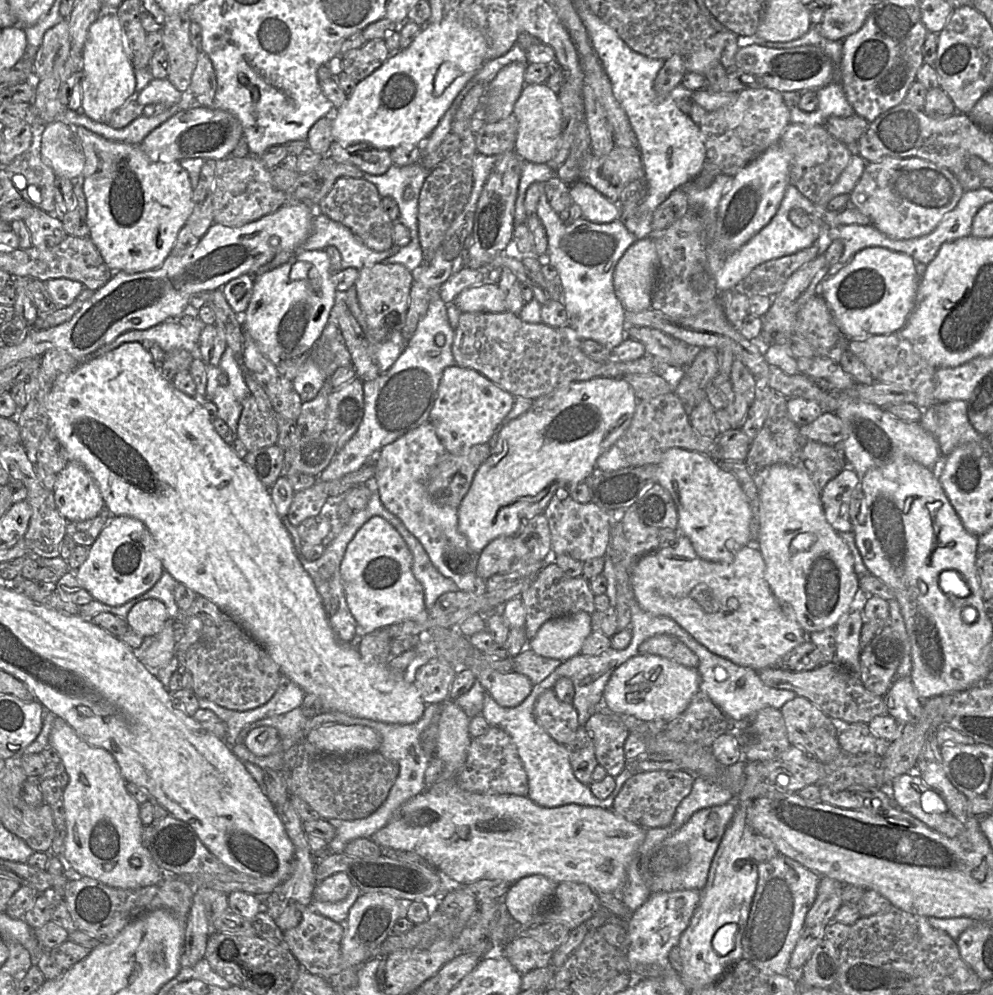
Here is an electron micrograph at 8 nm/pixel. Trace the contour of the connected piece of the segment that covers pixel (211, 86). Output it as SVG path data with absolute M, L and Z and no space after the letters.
M201 50L192 75L189 91L196 98L199 106L215 108L216 88L217 81L213 63L208 54Z

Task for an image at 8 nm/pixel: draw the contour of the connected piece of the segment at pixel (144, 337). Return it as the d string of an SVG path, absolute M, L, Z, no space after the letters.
M173 318L146 330L131 330L87 355L82 363L92 361L124 343L137 341L147 348L157 344L166 353L178 349L187 350L193 356L195 348L200 345L200 336L205 326L202 320L195 319L190 326L185 327L179 323L179 318Z

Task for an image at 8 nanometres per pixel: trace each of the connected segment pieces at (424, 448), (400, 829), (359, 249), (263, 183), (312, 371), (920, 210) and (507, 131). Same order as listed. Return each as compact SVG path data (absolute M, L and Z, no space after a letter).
M428 421L410 430L394 442L382 447L377 455L374 483L384 507L395 515L413 534L427 552L432 564L446 578L451 579L463 592L482 595L486 593L486 580L477 575L479 554L468 545L466 537L458 529L458 508L439 506L428 495L426 484L430 470L446 452L434 427Z
M448 699L441 703L441 714L438 721L437 751L435 755L442 761L443 764L441 775L432 786L396 809L387 825L377 831L371 839L381 848L387 847L395 850L414 852L420 855L431 863L441 874L445 874L459 884L467 884L482 879L500 879L508 883L515 883L526 876L541 875L549 878L556 884L563 882L577 882L588 885L595 892L618 894L626 880L627 867L636 858L637 851L645 839L646 829L627 821L616 814L612 809L603 809L578 804L566 804L563 806L548 808L536 804L527 796L489 795L463 790L458 785L457 776L465 765L468 749L472 740L469 733L469 724L470 718L458 705L455 704L453 700Z
M316 211L312 232L296 251L323 250L328 246L336 247L341 253L343 269L357 270L382 263L400 249L400 246L393 245L385 251L372 250L348 227Z
M229 156L216 161L212 194L214 222L229 227L242 226L277 211L287 203L287 193L275 187L271 170L256 156Z
M329 321L308 356L304 366L292 380L301 401L316 397L325 380L339 367L353 366L342 332L334 321Z
M885 156L866 164L862 177L850 194L850 204L868 216L872 225L889 238L905 240L932 232L943 217L957 206L964 192L957 177L946 168L918 157Z
M513 113L500 121L485 123L475 133L476 150L487 156L515 150L517 131L518 122Z

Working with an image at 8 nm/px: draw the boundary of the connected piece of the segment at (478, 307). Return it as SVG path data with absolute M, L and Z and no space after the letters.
M483 284L464 289L452 302L461 313L505 312L504 294L497 284Z

